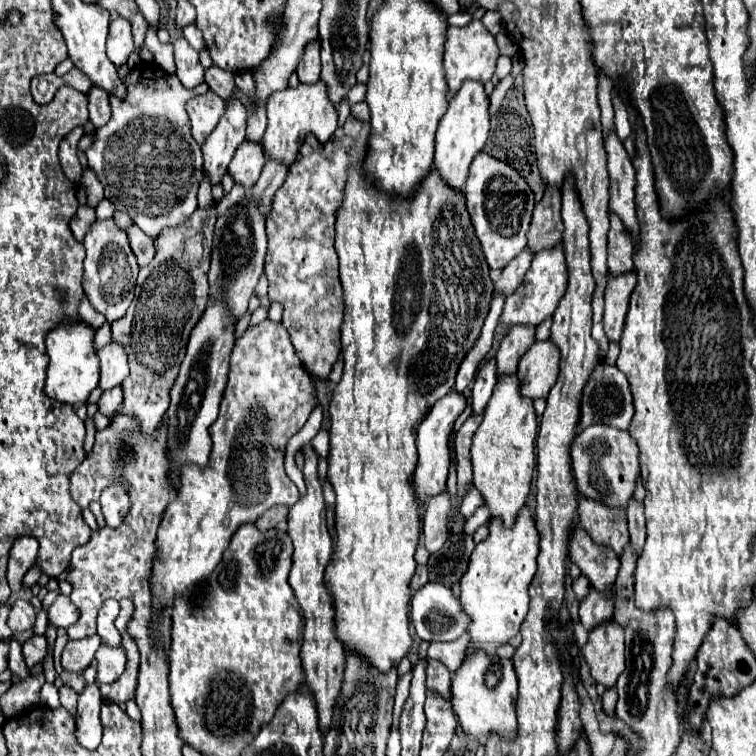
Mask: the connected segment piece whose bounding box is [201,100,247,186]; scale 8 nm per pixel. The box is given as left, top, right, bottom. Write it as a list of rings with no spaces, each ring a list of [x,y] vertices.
[[[233,100],[225,114],[221,116],[217,128],[209,134],[207,142],[201,146],[203,148],[203,172],[209,178],[211,186],[221,184],[223,176],[227,174],[227,166],[235,154],[235,150],[241,146],[245,140],[245,108],[241,106],[239,100]]]

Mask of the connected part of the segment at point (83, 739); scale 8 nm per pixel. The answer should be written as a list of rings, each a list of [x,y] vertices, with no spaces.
[[[99,684],[85,686],[83,694],[79,694],[77,704],[77,742],[79,746],[93,750],[101,742],[101,722],[99,722],[99,706],[101,706],[101,692]]]

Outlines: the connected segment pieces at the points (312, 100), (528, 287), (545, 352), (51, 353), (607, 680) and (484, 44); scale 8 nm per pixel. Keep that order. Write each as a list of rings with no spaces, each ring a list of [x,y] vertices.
[[[317,82],[317,86],[299,84],[295,90],[285,88],[283,92],[275,92],[267,100],[265,108],[267,108],[267,130],[261,140],[265,158],[281,162],[287,168],[297,160],[299,148],[309,134],[313,134],[321,144],[325,144],[337,130],[337,110],[327,100],[327,88],[323,82]]]
[[[561,244],[553,250],[543,250],[541,254],[537,254],[531,262],[529,272],[525,274],[525,280],[521,284],[521,288],[517,288],[503,306],[503,312],[499,316],[499,324],[509,330],[511,326],[523,324],[523,326],[539,326],[545,318],[549,318],[555,308],[557,302],[561,300],[561,296],[565,294],[565,286],[567,286],[567,266],[565,266],[565,256],[563,256],[563,248]]]
[[[549,340],[535,342],[523,356],[517,368],[517,378],[521,382],[521,396],[531,400],[545,398],[549,388],[557,380],[559,370],[559,350]]]
[[[63,318],[45,338],[49,366],[45,380],[45,394],[63,404],[83,404],[99,382],[99,358],[93,344],[95,328],[79,318]]]
[[[609,622],[589,632],[589,642],[581,648],[591,676],[605,690],[615,688],[619,674],[625,670],[625,644],[619,624]]]
[[[471,20],[463,28],[449,26],[447,42],[445,42],[445,60],[443,60],[445,78],[447,78],[447,86],[449,86],[449,96],[457,94],[457,90],[461,88],[461,84],[465,80],[487,84],[495,74],[497,58],[499,58],[499,48],[497,48],[495,36],[483,26],[481,20]]]

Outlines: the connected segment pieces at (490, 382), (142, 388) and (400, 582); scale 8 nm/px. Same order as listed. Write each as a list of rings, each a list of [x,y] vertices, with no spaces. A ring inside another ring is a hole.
[[[493,358],[487,360],[481,370],[475,376],[475,384],[471,390],[471,414],[483,414],[485,406],[493,394],[493,388],[497,384],[497,376],[495,376],[495,362]]]
[[[213,206],[209,212],[205,212],[205,210],[195,210],[195,212],[191,214],[189,222],[183,222],[183,224],[177,226],[177,228],[167,228],[167,230],[163,230],[161,236],[155,240],[155,250],[157,250],[157,254],[155,254],[153,262],[151,262],[149,266],[141,268],[141,272],[139,272],[137,298],[133,298],[133,302],[131,302],[131,306],[129,306],[125,318],[121,318],[121,320],[117,320],[117,322],[111,324],[113,340],[115,340],[115,342],[121,342],[121,346],[125,346],[125,352],[127,352],[127,356],[129,356],[129,368],[131,368],[131,374],[129,374],[127,380],[123,382],[123,402],[121,402],[121,406],[117,408],[117,414],[131,414],[131,416],[135,418],[135,422],[139,424],[139,432],[141,432],[143,436],[149,436],[149,434],[155,430],[155,426],[159,424],[159,420],[163,418],[163,414],[165,414],[165,410],[167,410],[167,406],[169,406],[169,390],[171,390],[171,386],[173,386],[173,382],[175,382],[175,378],[177,378],[177,372],[179,372],[179,364],[181,364],[179,358],[185,358],[187,338],[189,338],[193,326],[199,322],[203,310],[207,308],[207,290],[209,290],[207,270],[209,270],[209,260],[211,260],[211,240],[213,240],[213,226],[215,226],[215,222],[217,222],[217,218],[215,218],[215,206]]]
[[[349,166],[349,182],[345,188],[345,200],[341,210],[337,212],[337,240],[335,240],[335,250],[339,254],[339,272],[341,272],[341,284],[343,284],[343,300],[345,300],[345,312],[343,312],[343,322],[341,322],[341,356],[345,362],[343,368],[343,378],[333,390],[333,400],[331,400],[331,430],[329,430],[329,456],[327,456],[327,480],[331,482],[337,502],[335,502],[335,532],[337,532],[337,542],[335,542],[335,552],[329,560],[329,566],[325,568],[325,584],[327,590],[333,598],[335,606],[335,634],[339,642],[343,642],[343,648],[347,654],[357,654],[365,658],[375,670],[379,672],[391,672],[411,650],[413,638],[409,632],[409,602],[411,602],[411,578],[417,570],[415,562],[415,550],[419,544],[421,536],[421,518],[423,518],[423,508],[415,500],[415,490],[411,486],[411,478],[417,466],[417,426],[429,412],[429,408],[443,398],[453,386],[455,386],[455,374],[457,368],[467,354],[467,350],[475,344],[479,338],[481,326],[485,322],[485,316],[491,306],[493,298],[493,282],[489,278],[489,266],[483,258],[479,240],[473,232],[467,208],[465,208],[465,196],[451,188],[445,186],[445,182],[439,178],[437,170],[431,168],[429,176],[425,178],[425,184],[419,186],[417,194],[411,198],[391,198],[387,194],[377,192],[373,186],[365,184],[365,176],[359,166]]]

